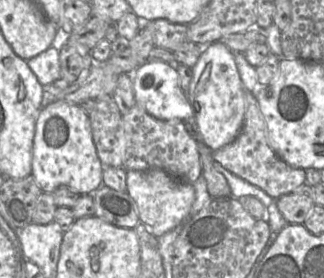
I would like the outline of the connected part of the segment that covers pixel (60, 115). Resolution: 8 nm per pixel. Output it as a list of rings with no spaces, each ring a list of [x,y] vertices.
[[[56,100],[47,104],[36,120],[32,150],[31,175],[43,193],[52,193],[58,188],[67,188],[79,195],[91,194],[103,185],[103,169],[92,137],[91,122],[81,105]]]

